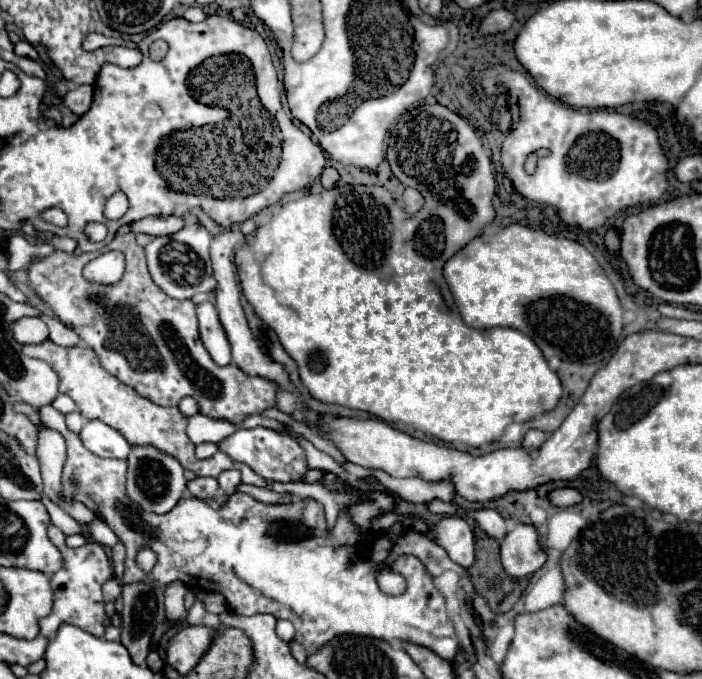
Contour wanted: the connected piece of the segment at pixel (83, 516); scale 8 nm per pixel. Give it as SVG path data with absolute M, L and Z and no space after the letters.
M73 500L71 502L71 508L67 510L79 524L89 524L93 518L95 518L95 514L85 506L85 504L81 504L79 500Z

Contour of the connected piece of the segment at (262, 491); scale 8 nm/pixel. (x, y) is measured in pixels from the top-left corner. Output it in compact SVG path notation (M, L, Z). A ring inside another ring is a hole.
M241 484L239 492L245 492L263 504L289 504L293 500L293 494L277 494L269 488L259 488L259 486L249 486L249 484Z

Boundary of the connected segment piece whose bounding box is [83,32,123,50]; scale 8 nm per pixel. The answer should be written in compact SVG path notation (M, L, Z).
M91 32L85 40L83 40L83 48L103 48L103 46L123 46L121 38L105 38L101 34Z

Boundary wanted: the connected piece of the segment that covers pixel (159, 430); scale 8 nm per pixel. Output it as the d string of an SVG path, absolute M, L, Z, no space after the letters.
M47 340L37 346L23 346L21 352L25 352L25 356L29 356L29 358L45 360L57 372L59 392L69 394L75 400L79 412L87 420L101 420L101 422L109 424L111 428L117 428L117 432L121 432L131 446L153 446L153 448L177 458L177 462L185 470L191 470L197 476L217 478L221 472L235 466L227 454L225 454L225 460L219 460L219 454L215 454L215 458L211 458L211 462L199 460L195 456L195 446L187 438L187 432L185 432L187 418L179 412L179 408L177 406L163 408L163 406L153 404L147 398L137 396L137 392L131 386L119 382L115 376L111 376L107 370L101 368L97 354L91 348L81 348L81 346L63 348L63 346L57 346L51 340Z

